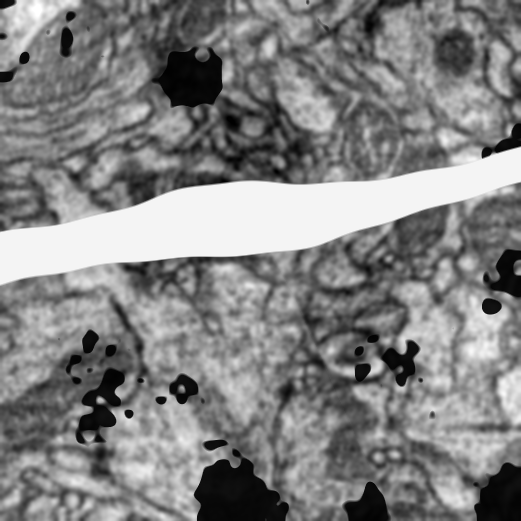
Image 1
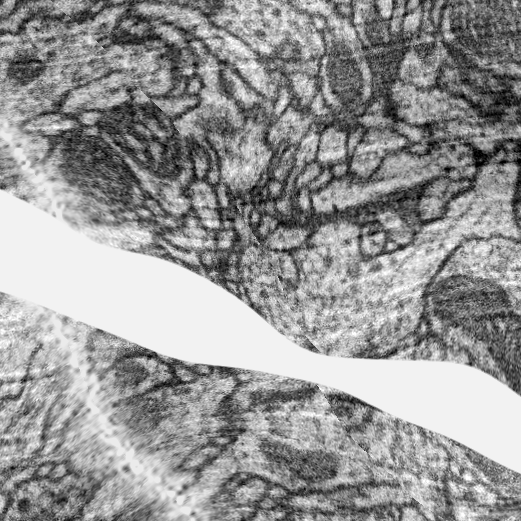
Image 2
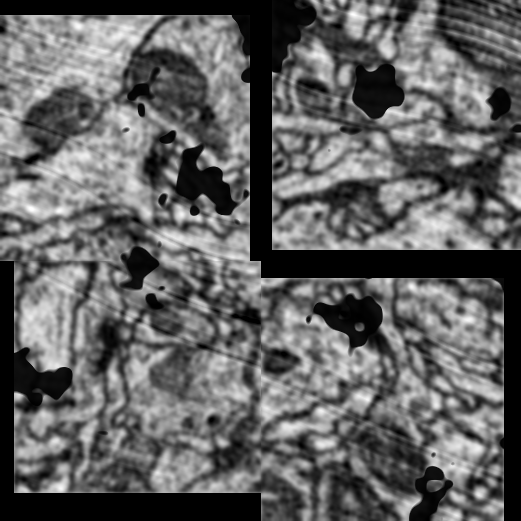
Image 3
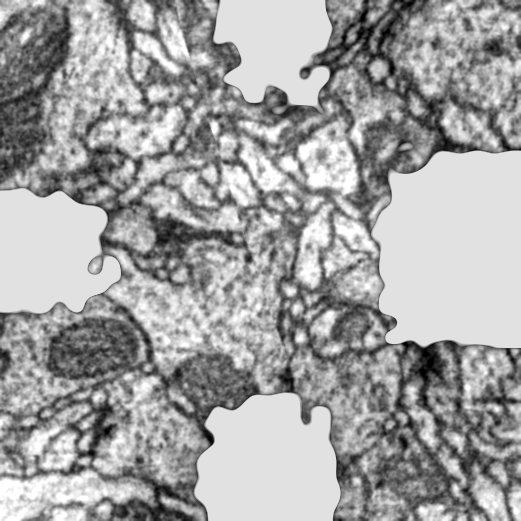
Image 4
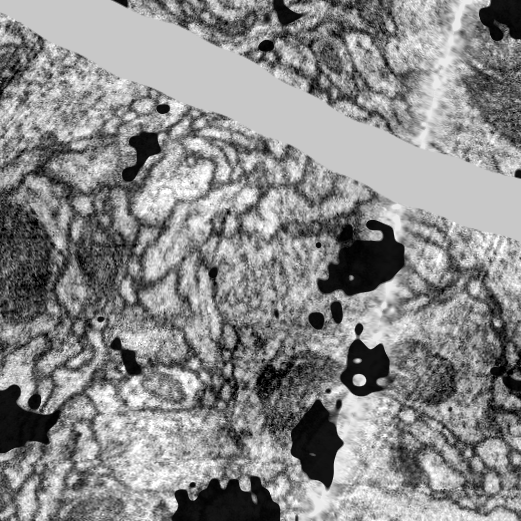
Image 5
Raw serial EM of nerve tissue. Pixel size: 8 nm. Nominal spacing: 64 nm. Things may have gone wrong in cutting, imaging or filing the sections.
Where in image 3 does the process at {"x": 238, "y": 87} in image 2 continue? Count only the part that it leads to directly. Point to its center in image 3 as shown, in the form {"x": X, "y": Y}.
{"x": 419, "y": 363}

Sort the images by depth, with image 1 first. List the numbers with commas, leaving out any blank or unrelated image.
1, 2, 3, 4, 5

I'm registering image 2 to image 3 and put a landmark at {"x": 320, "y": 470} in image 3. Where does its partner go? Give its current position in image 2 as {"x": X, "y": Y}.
{"x": 61, "y": 141}

